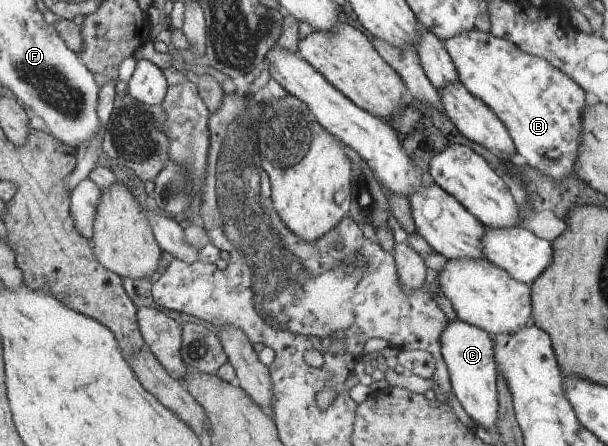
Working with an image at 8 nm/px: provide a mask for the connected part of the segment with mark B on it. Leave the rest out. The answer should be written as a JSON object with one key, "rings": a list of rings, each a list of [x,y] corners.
{"rings":[[[477,28],[444,42],[459,82],[498,115],[527,165],[554,180],[566,180],[574,174],[585,106],[580,85],[548,60],[522,52],[518,45]]]}

